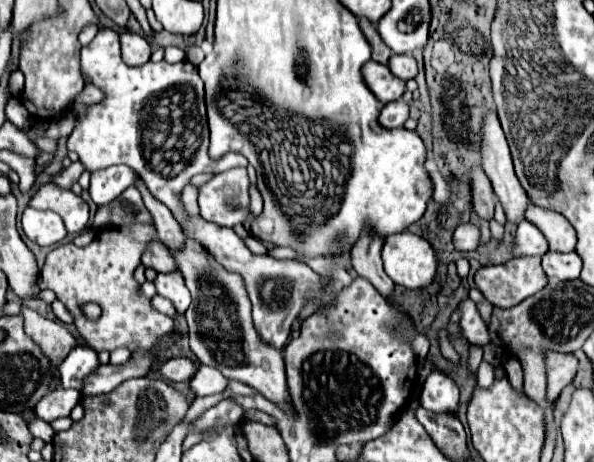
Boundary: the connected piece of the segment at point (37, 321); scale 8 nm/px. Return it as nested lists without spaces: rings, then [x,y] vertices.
[[[23,305],[21,309],[25,317],[25,333],[47,353],[47,359],[53,363],[55,375],[57,375],[57,365],[71,353],[71,349],[79,347],[79,341],[57,321],[41,317],[37,311],[31,311]]]

